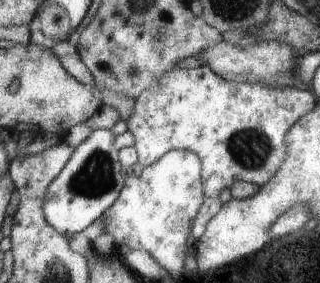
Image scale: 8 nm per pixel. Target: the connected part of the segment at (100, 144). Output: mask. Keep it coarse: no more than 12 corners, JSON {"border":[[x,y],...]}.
{"border":[[94,130],[44,192],[68,240],[120,198],[112,130]]}

